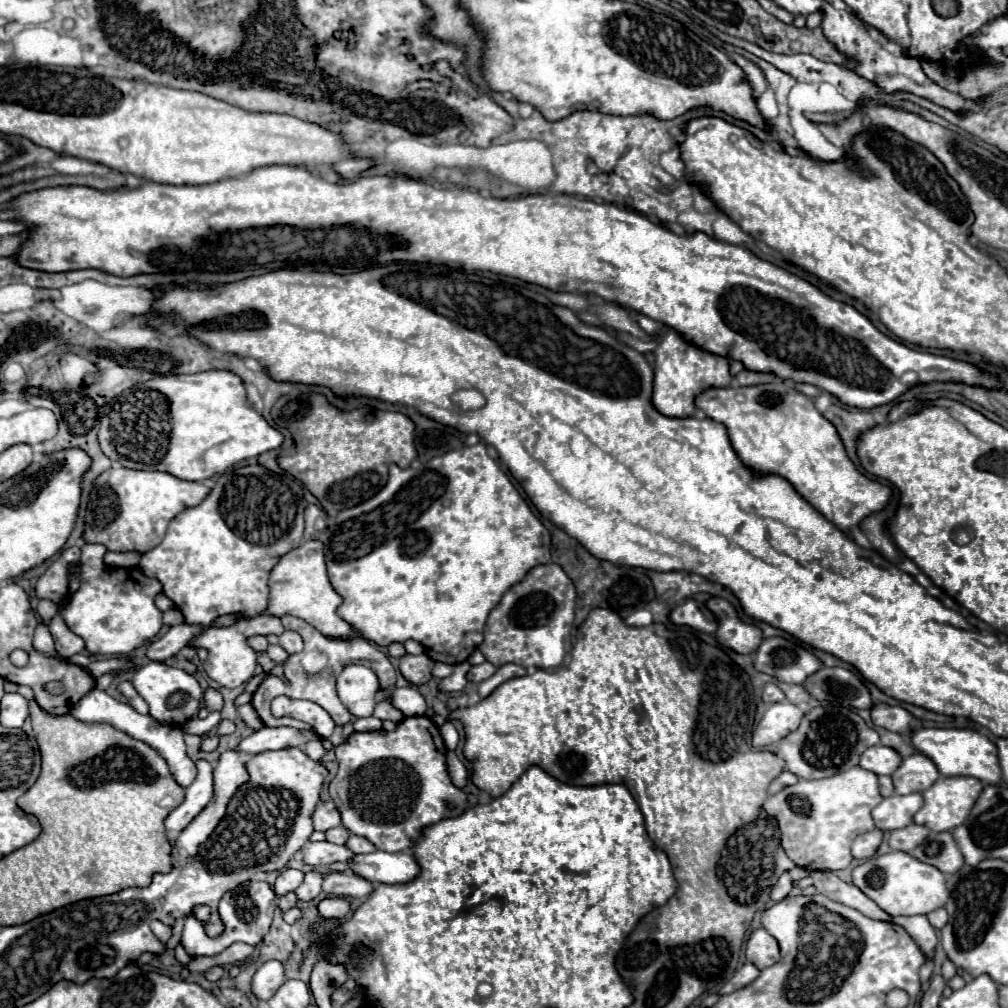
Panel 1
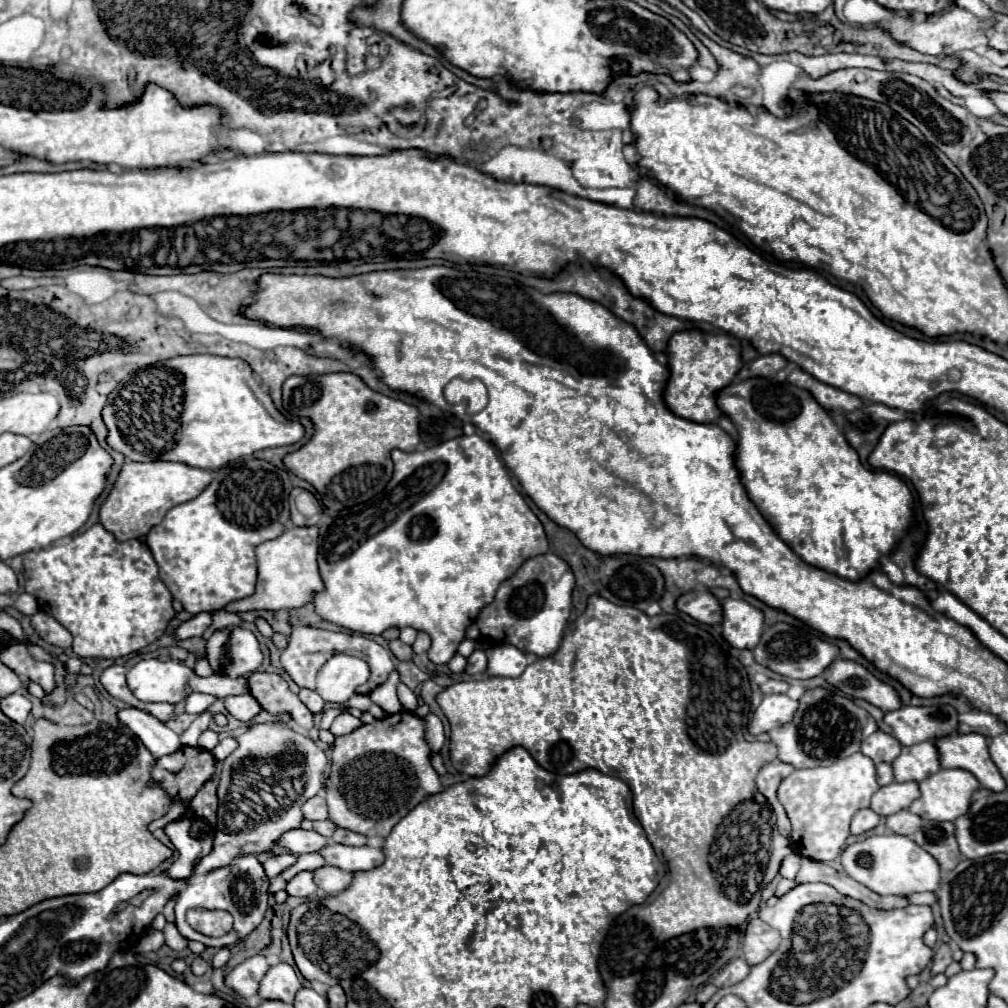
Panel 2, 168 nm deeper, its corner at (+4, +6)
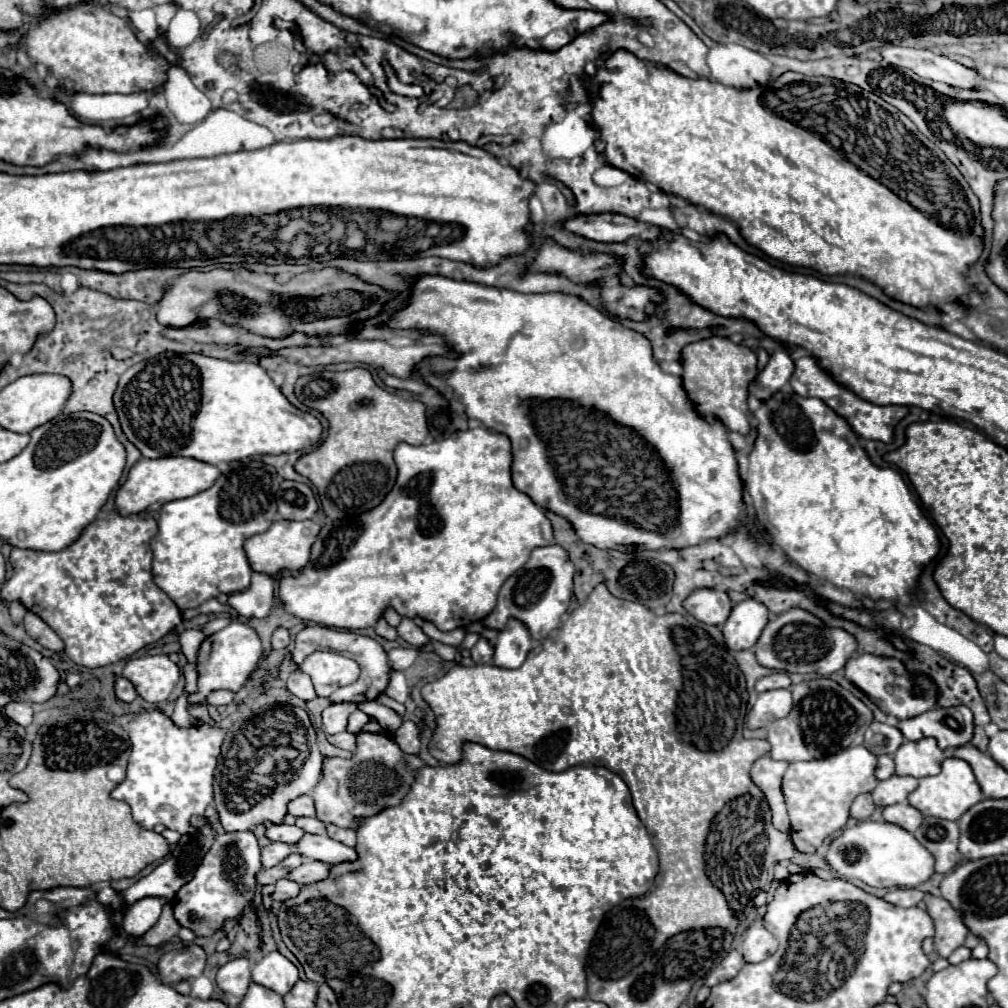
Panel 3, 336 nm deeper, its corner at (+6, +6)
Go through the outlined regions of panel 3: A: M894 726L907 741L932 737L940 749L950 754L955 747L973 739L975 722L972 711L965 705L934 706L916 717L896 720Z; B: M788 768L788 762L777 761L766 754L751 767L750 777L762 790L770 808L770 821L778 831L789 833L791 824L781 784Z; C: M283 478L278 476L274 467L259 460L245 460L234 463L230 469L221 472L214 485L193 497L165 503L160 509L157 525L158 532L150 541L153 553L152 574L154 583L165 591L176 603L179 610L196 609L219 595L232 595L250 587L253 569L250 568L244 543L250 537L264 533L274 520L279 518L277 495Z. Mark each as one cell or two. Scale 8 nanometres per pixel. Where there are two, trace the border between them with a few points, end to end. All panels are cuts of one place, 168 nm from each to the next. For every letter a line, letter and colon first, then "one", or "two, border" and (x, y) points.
A: one
B: one
C: one

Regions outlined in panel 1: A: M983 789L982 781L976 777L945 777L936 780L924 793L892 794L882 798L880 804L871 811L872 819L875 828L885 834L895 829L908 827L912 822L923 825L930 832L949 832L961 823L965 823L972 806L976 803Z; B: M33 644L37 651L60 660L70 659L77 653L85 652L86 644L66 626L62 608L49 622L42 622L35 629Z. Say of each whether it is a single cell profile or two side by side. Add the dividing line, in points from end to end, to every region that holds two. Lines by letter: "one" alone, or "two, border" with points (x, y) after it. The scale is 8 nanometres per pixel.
A: two, border (921, 793), (922, 803), (913, 815), (913, 821)
B: two, border (49, 622), (48, 629), (55, 652), (63, 659)

